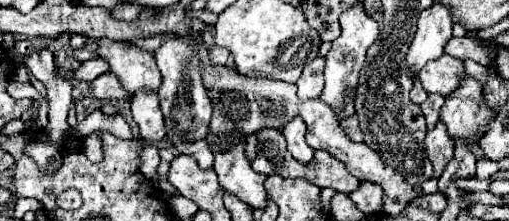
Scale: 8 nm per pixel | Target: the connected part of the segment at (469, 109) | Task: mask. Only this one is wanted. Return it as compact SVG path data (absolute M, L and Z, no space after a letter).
M469 75L461 77L461 87L457 87L453 95L447 95L441 107L441 121L447 125L453 139L465 139L477 159L483 159L479 137L485 133L491 117L493 111L489 111L483 99L481 85Z

